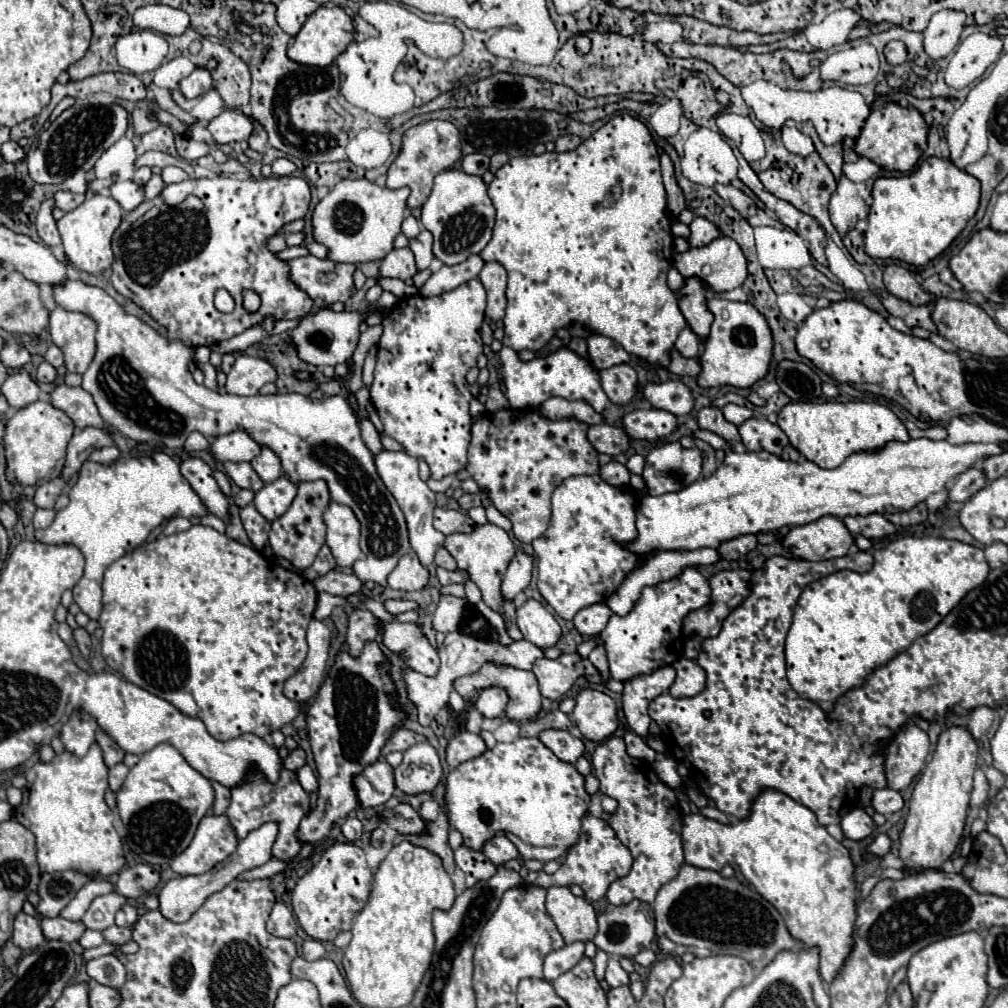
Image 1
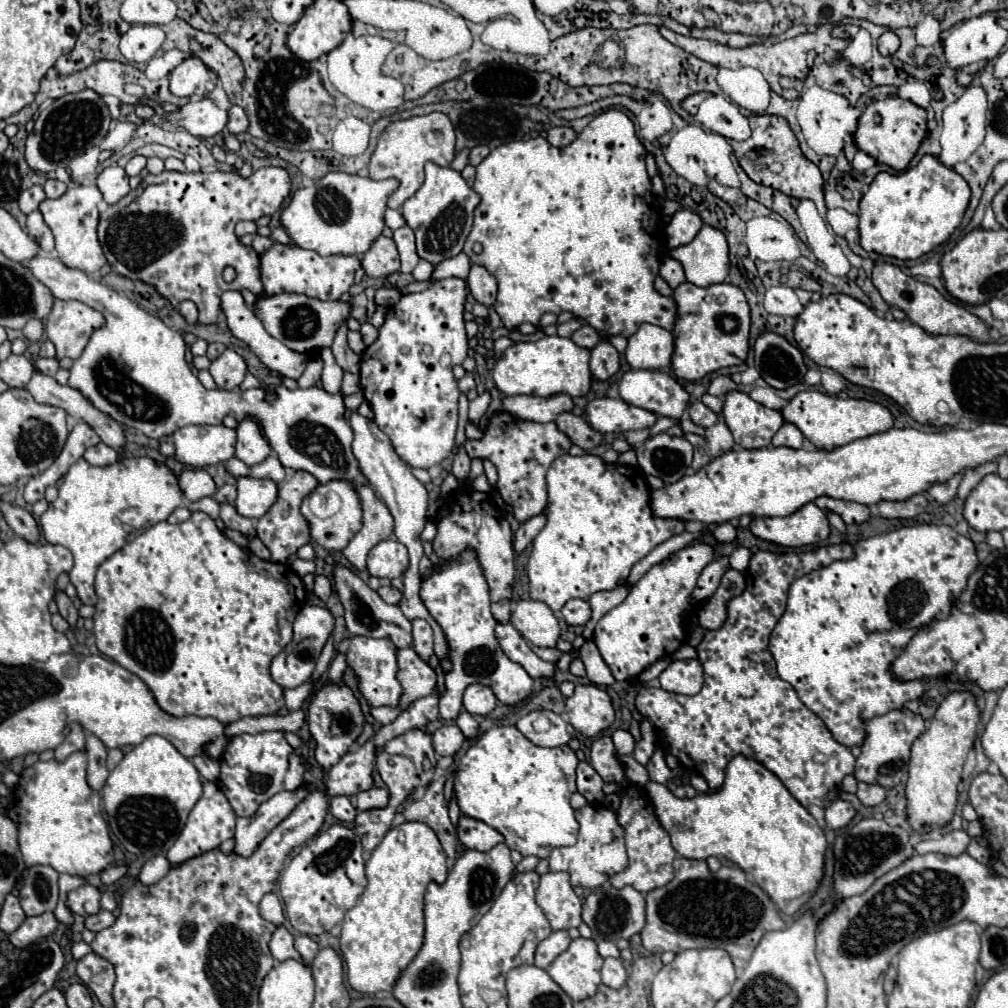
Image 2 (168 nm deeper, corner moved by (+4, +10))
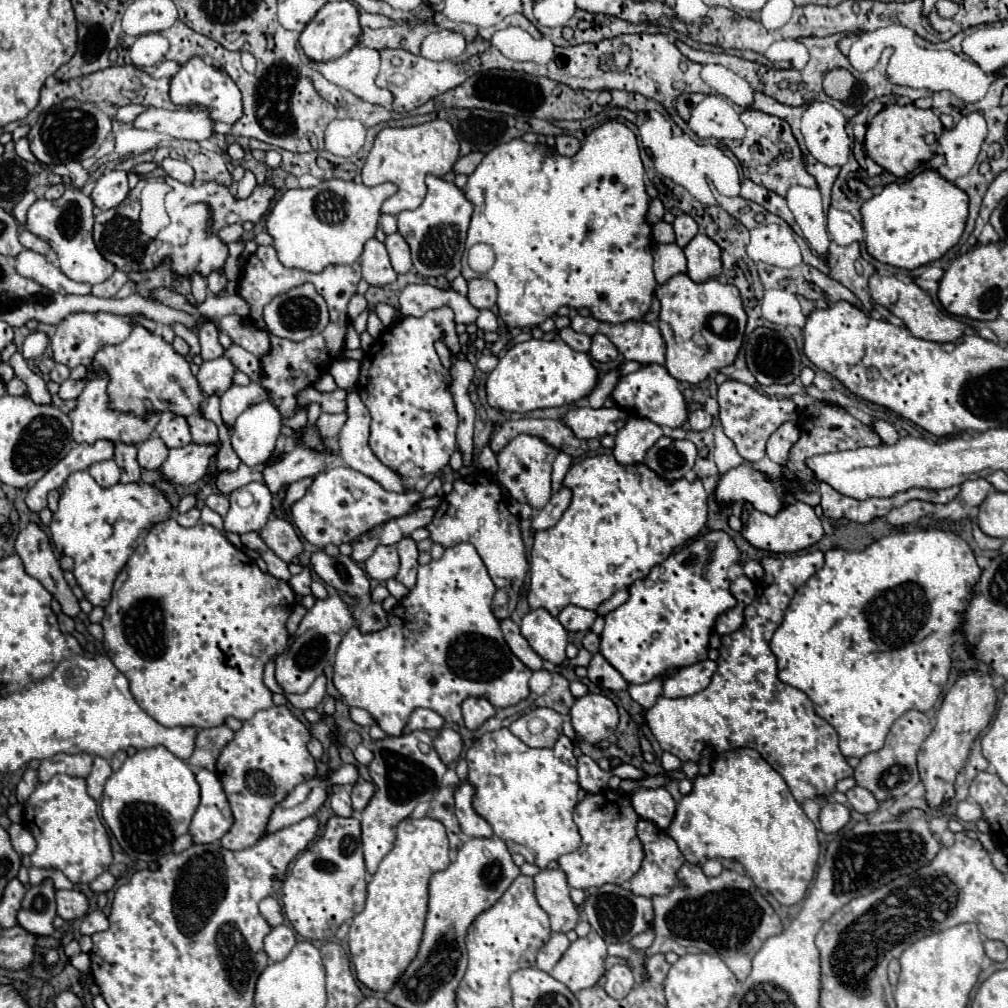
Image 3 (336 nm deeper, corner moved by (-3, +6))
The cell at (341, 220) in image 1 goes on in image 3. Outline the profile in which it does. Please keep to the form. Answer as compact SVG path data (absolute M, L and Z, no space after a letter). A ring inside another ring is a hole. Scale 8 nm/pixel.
M325 180L313 188L295 188L281 194L269 216L267 232L273 236L273 246L279 260L287 268L319 272L329 264L353 264L361 258L367 240L375 238L381 206L397 192L397 186L387 182L375 188L347 180Z

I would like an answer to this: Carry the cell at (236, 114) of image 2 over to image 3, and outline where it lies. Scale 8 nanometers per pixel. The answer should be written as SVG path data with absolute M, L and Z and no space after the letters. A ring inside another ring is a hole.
M199 56L185 62L181 70L171 78L171 102L177 106L201 106L211 112L215 122L227 122L229 126L233 126L243 116L241 92L235 82L225 72L213 68Z

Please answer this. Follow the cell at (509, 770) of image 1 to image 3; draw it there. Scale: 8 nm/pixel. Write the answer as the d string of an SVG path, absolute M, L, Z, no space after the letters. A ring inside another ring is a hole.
M507 728L485 732L469 748L467 762L469 762L469 784L475 788L473 808L479 816L483 816L491 824L491 828L495 828L495 836L506 843L510 852L521 852L527 862L545 868L559 856L575 852L579 848L581 836L573 822L573 810L579 802L577 758L573 756L573 744L567 736L561 736L555 748L529 748Z

